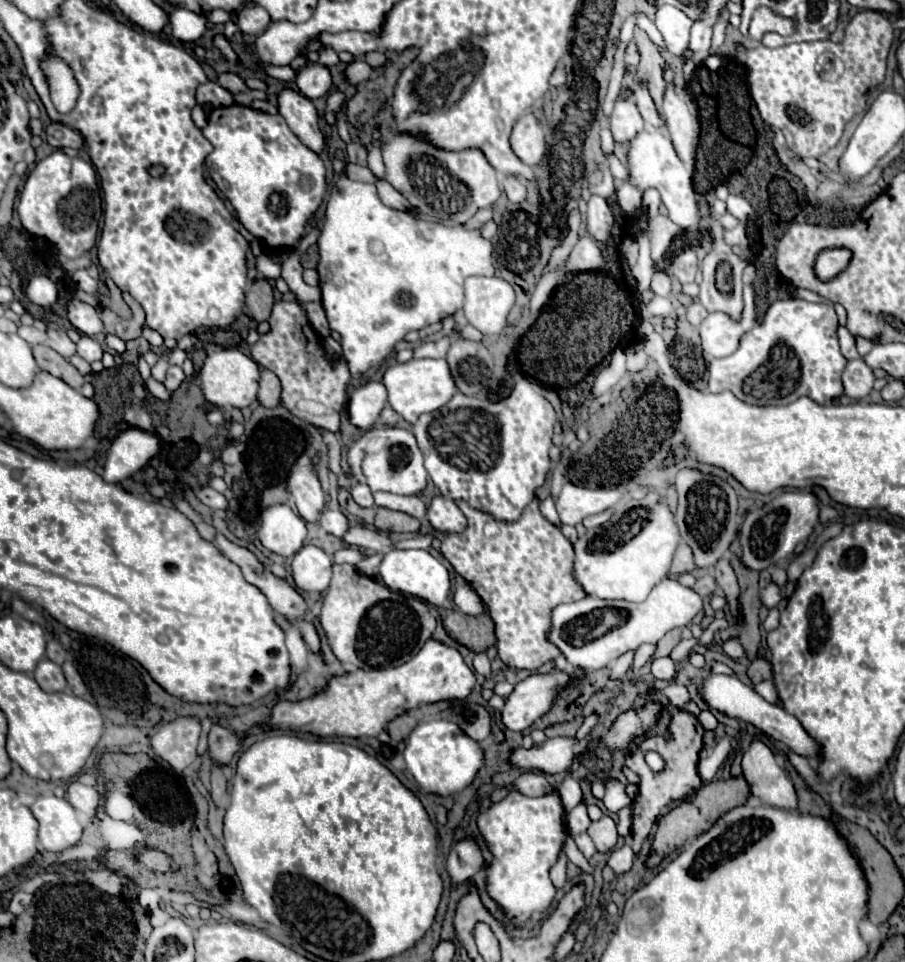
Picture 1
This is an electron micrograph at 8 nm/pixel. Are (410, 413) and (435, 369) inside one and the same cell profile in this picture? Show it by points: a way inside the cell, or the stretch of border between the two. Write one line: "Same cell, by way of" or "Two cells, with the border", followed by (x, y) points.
Same cell, by way of (416, 390)

